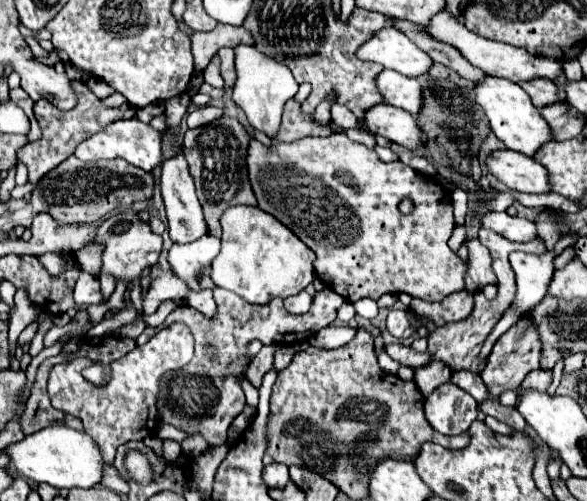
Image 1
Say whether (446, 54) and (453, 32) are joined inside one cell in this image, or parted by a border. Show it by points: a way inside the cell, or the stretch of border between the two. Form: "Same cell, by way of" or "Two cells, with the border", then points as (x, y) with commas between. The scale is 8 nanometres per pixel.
Two cells, with the border (423, 27), (430, 35), (434, 36), (434, 39), (453, 45), (474, 67), (478, 67), (485, 74)

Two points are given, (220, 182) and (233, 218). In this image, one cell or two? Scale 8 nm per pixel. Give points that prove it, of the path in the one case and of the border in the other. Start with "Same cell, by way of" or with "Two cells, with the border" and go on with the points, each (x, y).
Two cells, with the border (221, 238), (220, 219), (221, 216), (231, 206)

